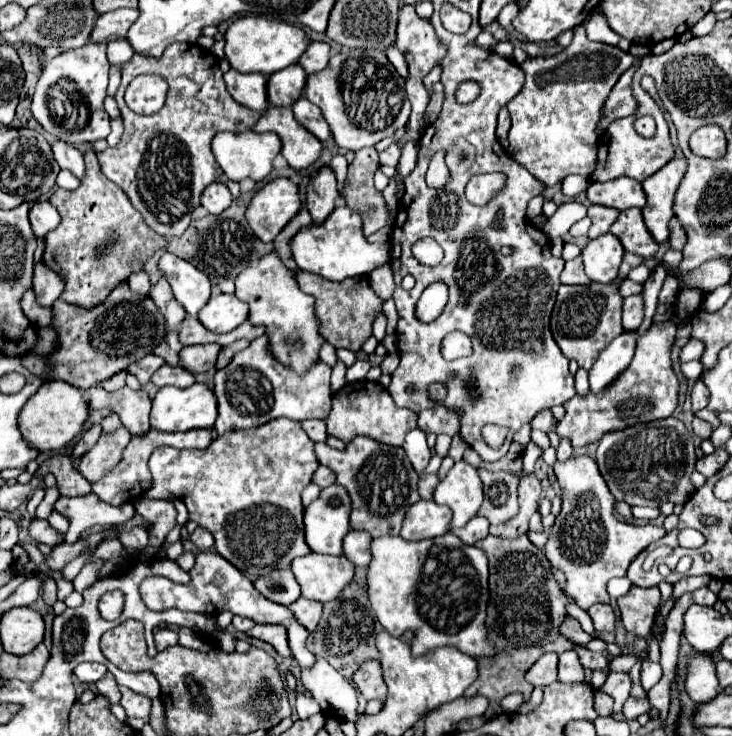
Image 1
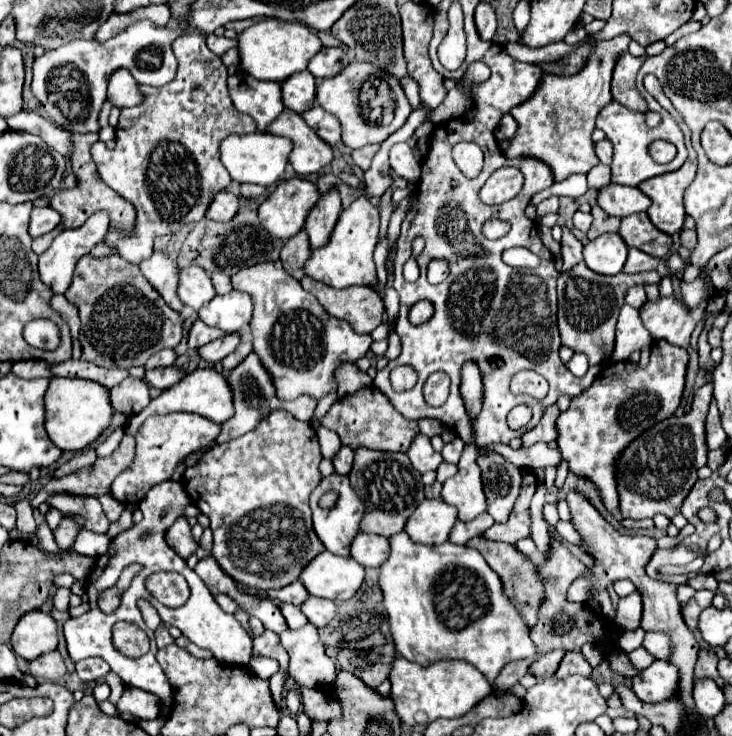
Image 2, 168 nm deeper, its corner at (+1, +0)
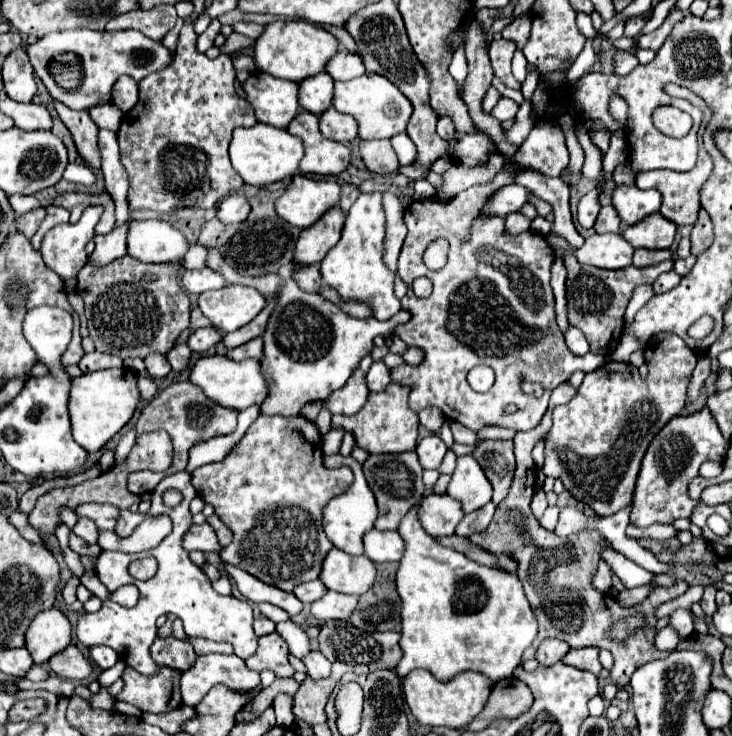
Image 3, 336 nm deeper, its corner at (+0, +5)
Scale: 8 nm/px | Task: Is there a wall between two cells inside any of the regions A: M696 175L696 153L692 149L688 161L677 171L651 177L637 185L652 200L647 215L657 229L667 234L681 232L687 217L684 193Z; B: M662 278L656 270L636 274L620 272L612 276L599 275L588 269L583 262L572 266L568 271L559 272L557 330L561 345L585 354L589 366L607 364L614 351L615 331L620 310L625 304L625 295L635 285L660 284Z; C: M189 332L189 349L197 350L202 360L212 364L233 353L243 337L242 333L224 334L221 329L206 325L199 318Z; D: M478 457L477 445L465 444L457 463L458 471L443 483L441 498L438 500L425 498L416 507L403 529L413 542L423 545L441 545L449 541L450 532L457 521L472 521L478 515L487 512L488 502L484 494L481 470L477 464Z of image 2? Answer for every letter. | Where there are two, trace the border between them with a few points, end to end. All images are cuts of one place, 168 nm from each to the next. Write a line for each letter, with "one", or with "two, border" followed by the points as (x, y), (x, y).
A: one
B: one
C: two, border (225, 336), (219, 336), (196, 349)
D: two, border (441, 499), (456, 509), (456, 516), (459, 520)

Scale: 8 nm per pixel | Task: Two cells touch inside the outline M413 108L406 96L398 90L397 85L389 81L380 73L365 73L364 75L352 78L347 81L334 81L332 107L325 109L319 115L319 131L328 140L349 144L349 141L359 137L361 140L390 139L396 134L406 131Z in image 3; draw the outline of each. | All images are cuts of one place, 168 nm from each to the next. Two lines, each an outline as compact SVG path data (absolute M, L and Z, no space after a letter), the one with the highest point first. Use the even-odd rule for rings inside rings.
M365 73L347 81L334 81L332 107L357 121L361 140L390 139L406 131L413 108L397 85L380 73Z
M335 107L325 109L319 115L319 131L328 140L349 144L349 141L358 137L357 121L350 115L339 112Z

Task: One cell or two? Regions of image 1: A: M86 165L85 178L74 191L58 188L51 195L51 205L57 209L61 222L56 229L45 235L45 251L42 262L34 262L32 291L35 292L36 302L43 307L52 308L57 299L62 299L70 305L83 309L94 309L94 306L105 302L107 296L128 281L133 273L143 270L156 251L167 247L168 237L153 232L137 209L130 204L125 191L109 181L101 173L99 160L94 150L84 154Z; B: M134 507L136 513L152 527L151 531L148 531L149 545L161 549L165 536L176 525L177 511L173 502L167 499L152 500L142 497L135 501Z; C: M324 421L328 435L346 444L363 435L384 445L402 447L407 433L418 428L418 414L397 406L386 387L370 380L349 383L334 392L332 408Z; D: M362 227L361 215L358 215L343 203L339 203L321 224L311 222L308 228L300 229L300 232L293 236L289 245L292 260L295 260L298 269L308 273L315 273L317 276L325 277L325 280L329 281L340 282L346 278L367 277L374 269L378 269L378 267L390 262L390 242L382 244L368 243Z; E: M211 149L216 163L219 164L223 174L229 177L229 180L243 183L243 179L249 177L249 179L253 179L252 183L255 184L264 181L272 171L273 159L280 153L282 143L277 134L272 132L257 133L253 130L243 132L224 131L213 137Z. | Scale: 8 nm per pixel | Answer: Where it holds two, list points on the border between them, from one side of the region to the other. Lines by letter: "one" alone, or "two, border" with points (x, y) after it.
A: two, border (42, 262), (62, 280), (63, 289), (59, 295), (60, 297)
B: one
C: one
D: one
E: one

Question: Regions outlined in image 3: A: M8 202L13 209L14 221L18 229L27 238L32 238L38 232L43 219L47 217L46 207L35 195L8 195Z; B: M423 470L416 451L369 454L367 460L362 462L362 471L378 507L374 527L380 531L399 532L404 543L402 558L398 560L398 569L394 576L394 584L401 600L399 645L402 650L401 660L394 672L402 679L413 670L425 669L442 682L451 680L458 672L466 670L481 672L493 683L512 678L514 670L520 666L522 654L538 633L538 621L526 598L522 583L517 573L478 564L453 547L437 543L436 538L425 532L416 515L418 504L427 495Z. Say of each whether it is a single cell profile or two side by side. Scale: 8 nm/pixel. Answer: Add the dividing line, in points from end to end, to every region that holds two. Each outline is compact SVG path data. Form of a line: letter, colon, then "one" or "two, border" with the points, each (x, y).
A: two, border (41, 205), (27, 211), (15, 222)
B: two, border (417, 507), (414, 507), (401, 520), (396, 531)

